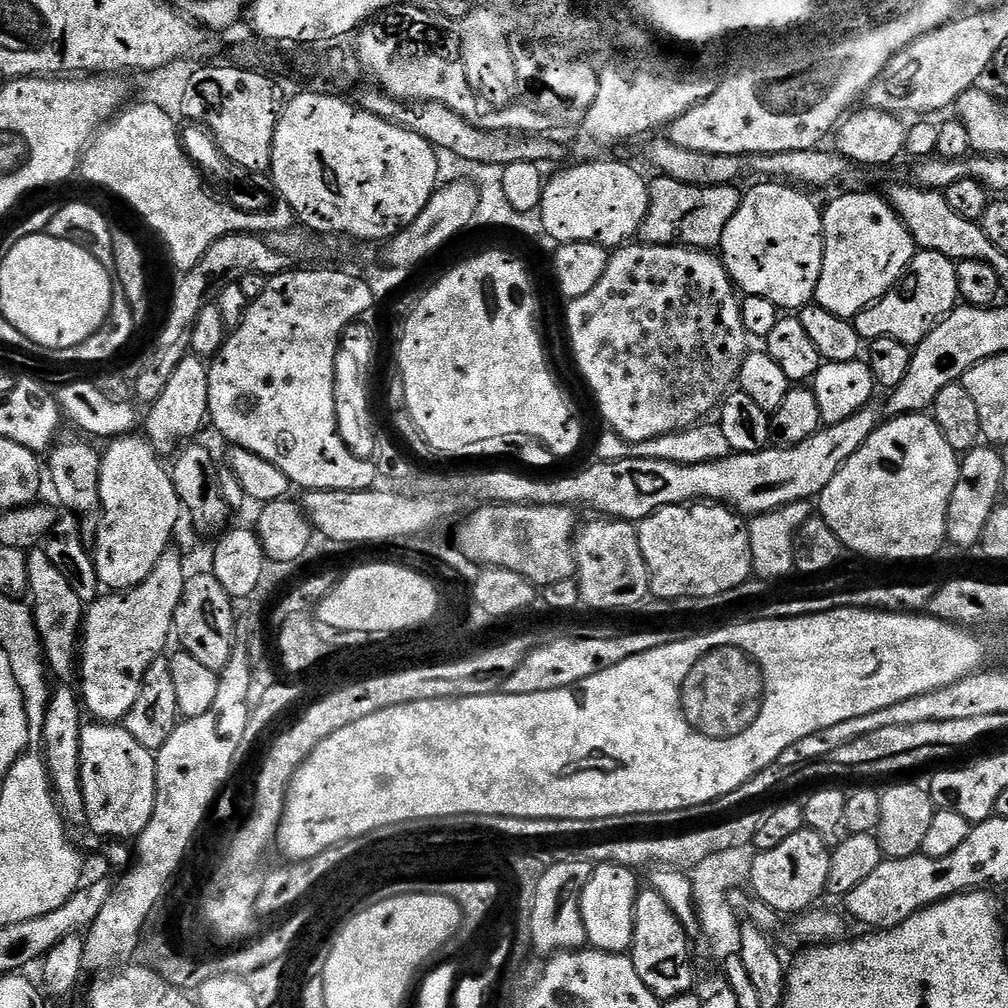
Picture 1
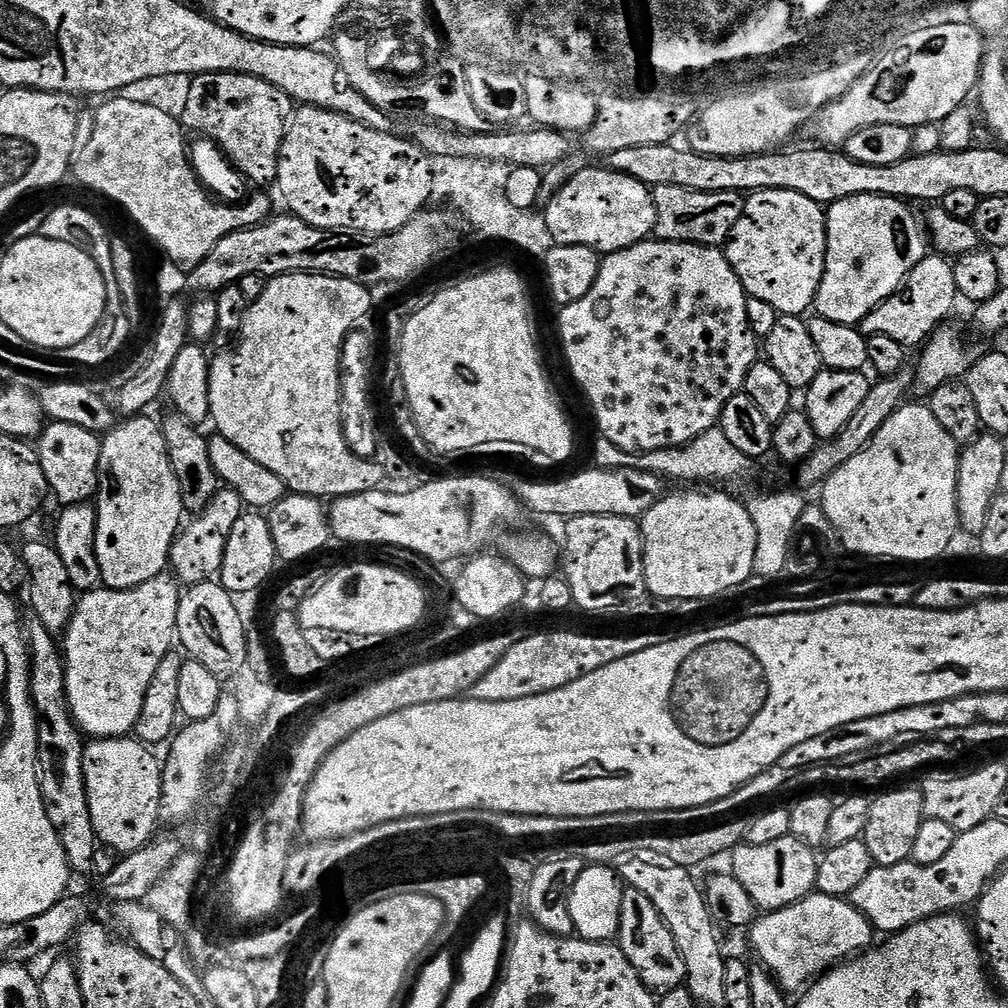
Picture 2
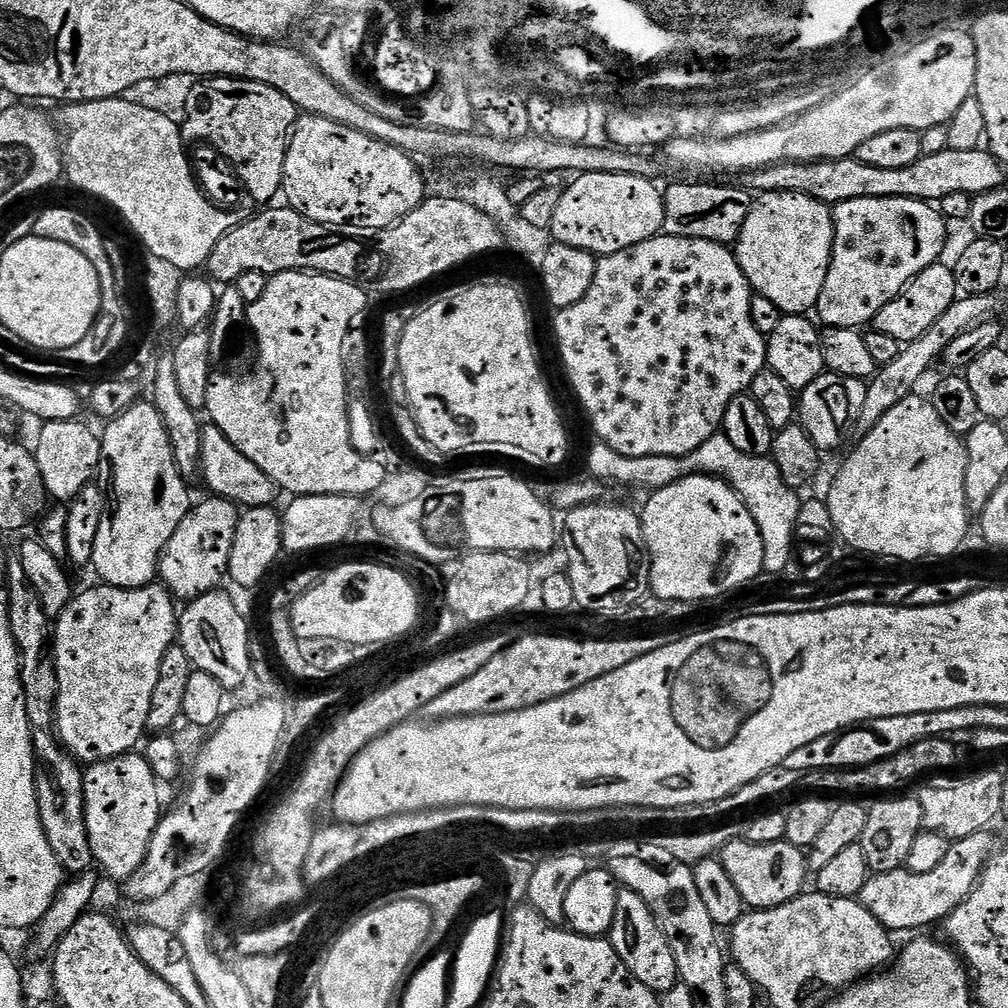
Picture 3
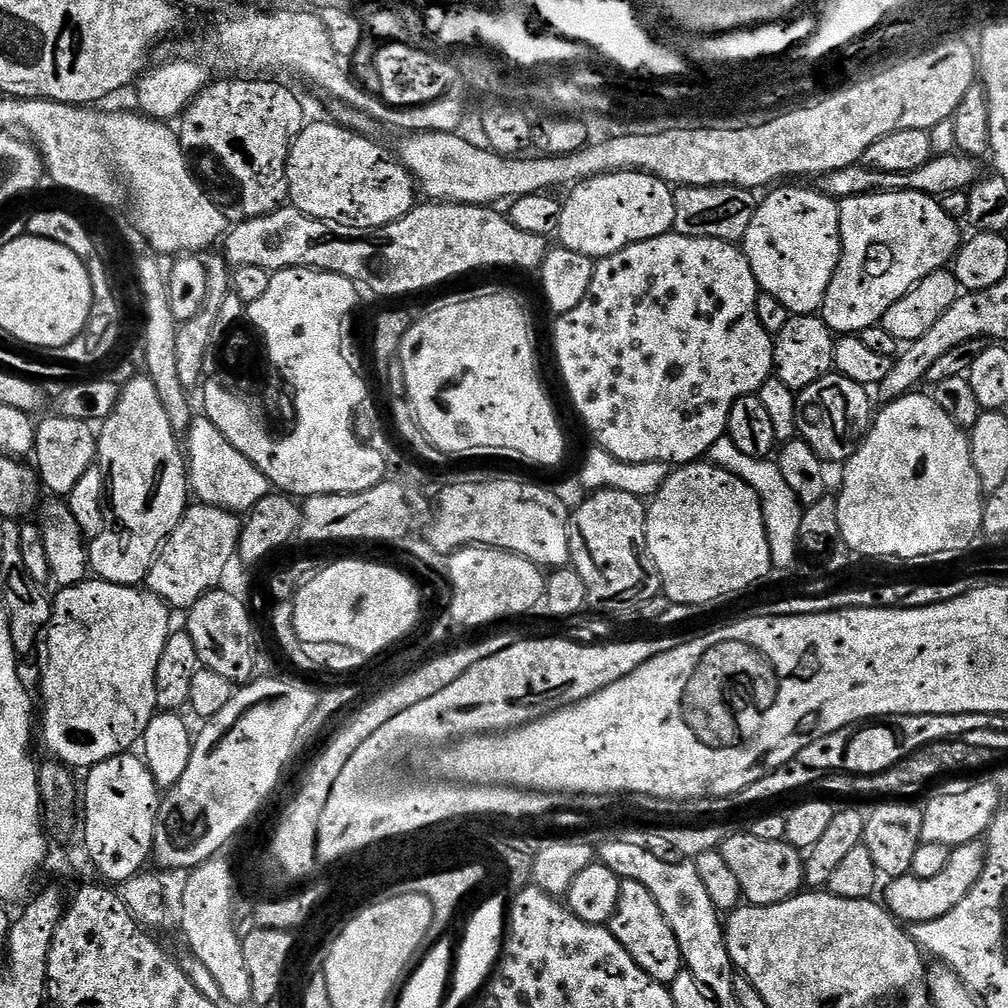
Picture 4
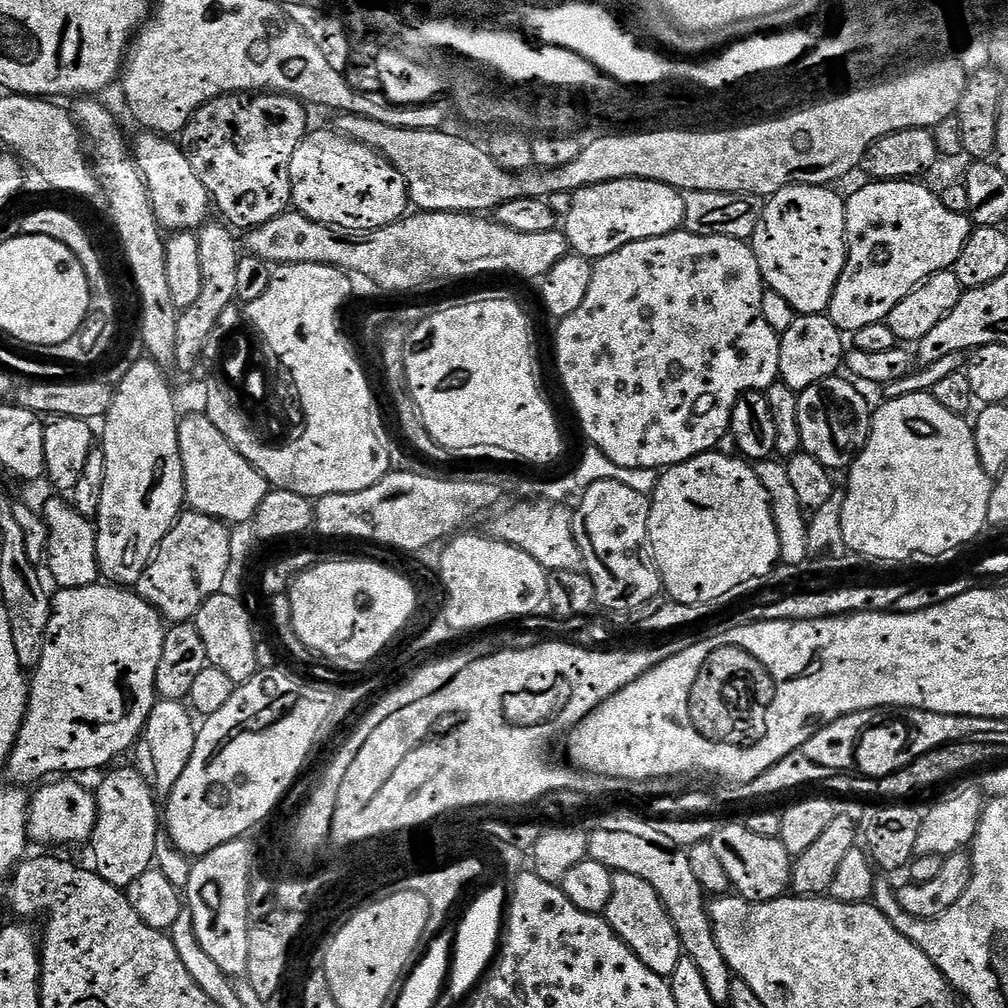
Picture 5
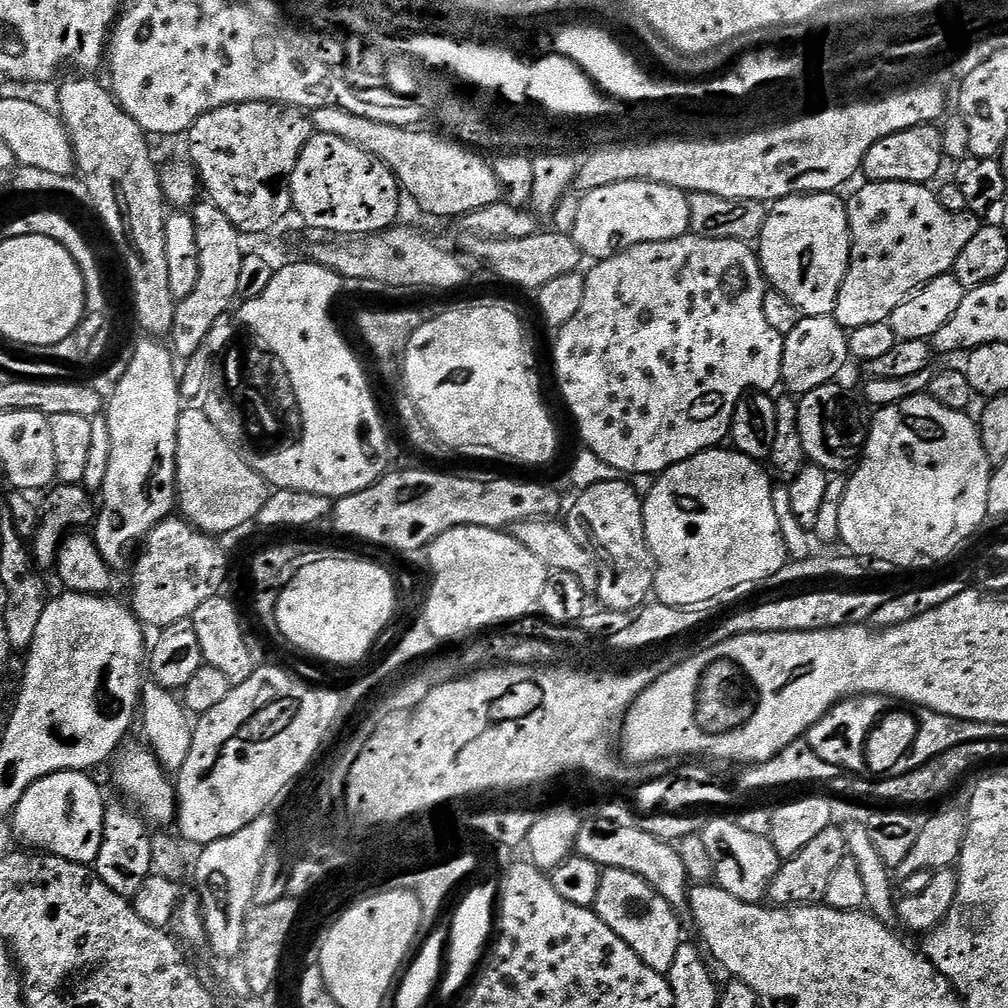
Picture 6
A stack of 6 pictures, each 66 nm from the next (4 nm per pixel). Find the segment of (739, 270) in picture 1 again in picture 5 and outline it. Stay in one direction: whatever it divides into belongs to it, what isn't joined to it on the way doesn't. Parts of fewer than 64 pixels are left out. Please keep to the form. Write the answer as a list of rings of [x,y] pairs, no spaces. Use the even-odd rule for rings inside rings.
[[[790,184],[767,197],[758,230],[754,230],[750,241],[765,285],[782,294],[801,316],[827,313],[834,286],[838,286],[838,278],[846,266],[845,197],[836,190],[819,184]]]

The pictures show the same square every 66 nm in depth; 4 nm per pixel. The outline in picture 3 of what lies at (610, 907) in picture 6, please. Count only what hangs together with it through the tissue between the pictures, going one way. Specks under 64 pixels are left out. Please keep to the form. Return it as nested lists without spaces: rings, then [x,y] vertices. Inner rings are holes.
[[[627,890],[620,892],[610,939],[616,945],[618,954],[626,962],[626,966],[651,992],[666,993],[680,980],[680,967],[676,961],[677,949],[669,933],[652,913],[651,906],[638,893]]]

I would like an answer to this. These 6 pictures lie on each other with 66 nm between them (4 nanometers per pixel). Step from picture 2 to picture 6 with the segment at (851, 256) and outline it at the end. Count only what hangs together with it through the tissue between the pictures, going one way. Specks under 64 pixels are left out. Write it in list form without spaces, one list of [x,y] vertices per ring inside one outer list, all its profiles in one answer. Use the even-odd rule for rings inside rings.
[[[864,182],[852,197],[847,197],[846,203],[848,225],[852,231],[852,257],[848,263],[846,278],[842,282],[842,290],[838,290],[834,313],[836,320],[846,330],[885,323],[917,288],[934,278],[949,275],[954,262],[958,262],[958,254],[962,254],[970,238],[974,238],[974,234],[978,234],[982,226],[979,215],[969,211],[946,210],[946,206],[936,200],[935,191],[922,184]]]

